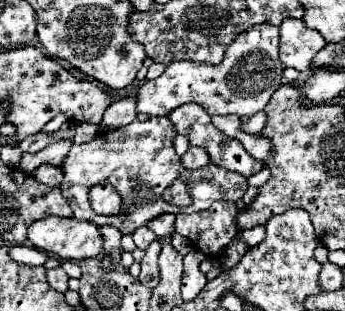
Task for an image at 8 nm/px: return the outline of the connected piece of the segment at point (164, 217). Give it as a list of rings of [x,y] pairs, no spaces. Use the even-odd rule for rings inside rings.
[[[161,214],[157,218],[153,218],[149,224],[149,230],[153,230],[159,238],[171,236],[175,232],[175,216],[173,214]]]

